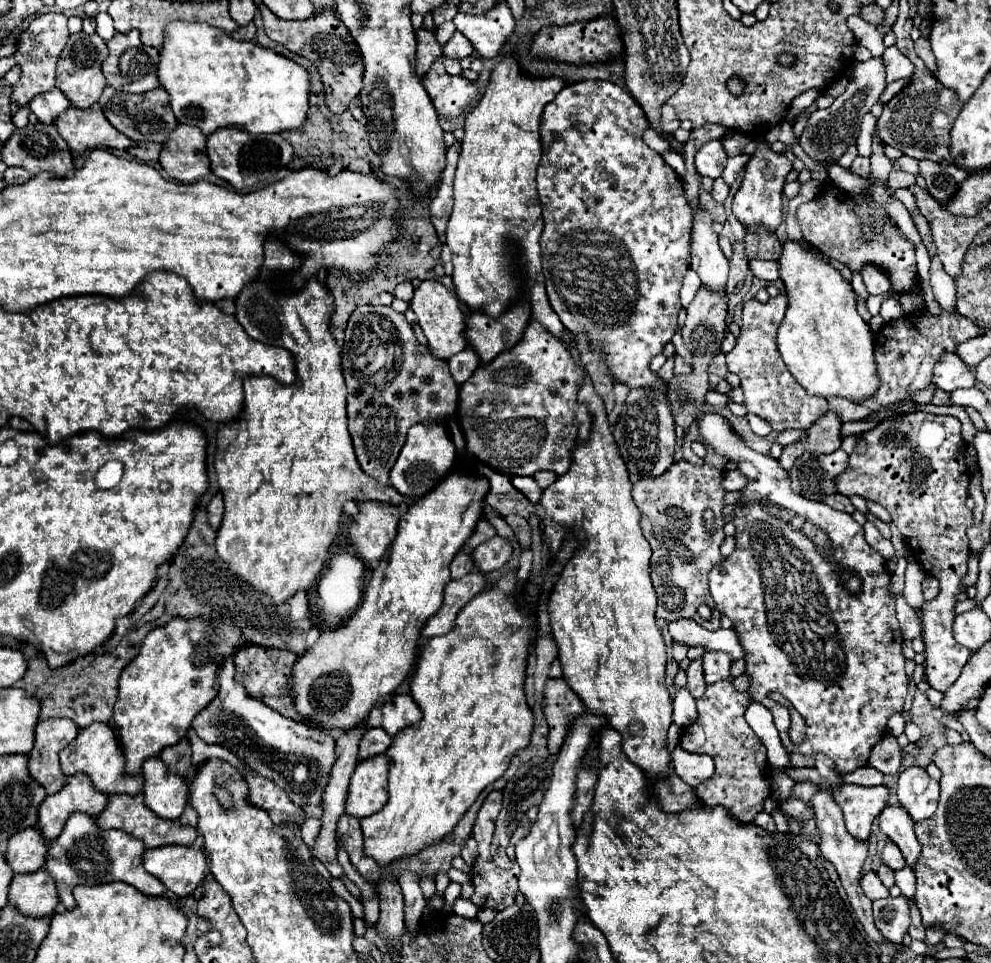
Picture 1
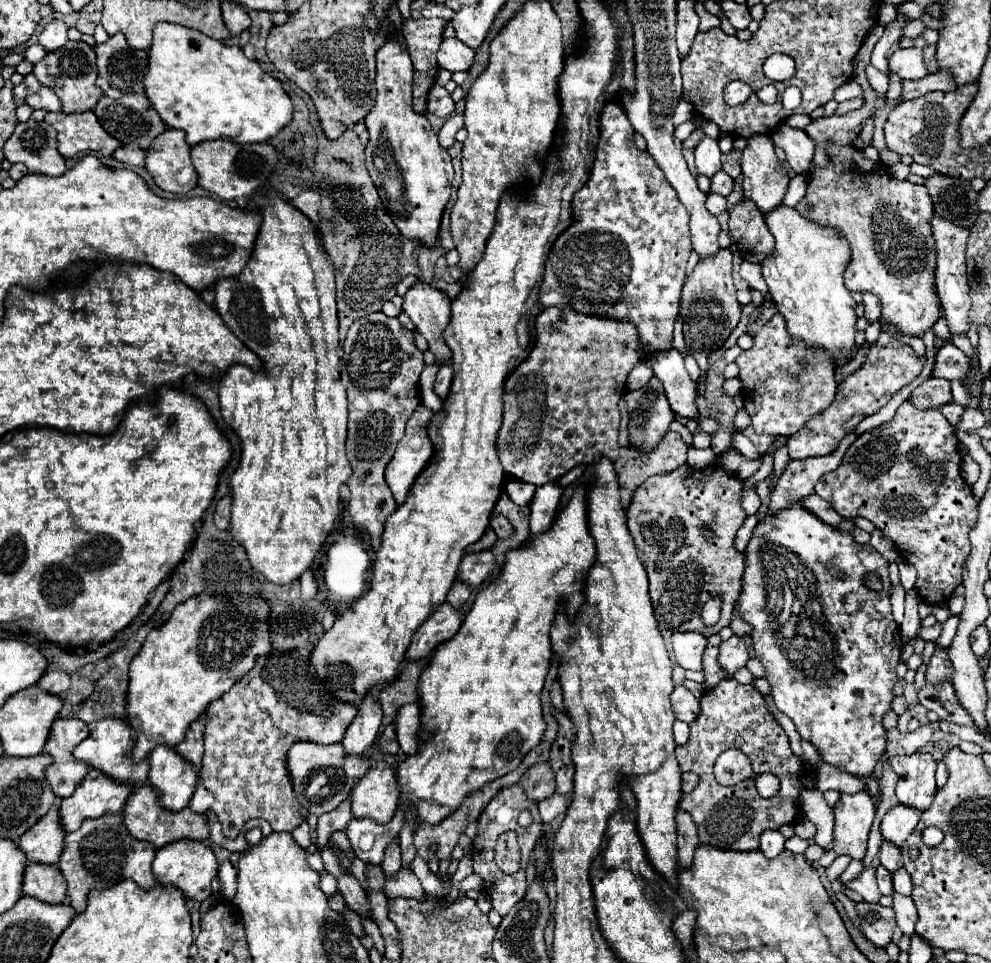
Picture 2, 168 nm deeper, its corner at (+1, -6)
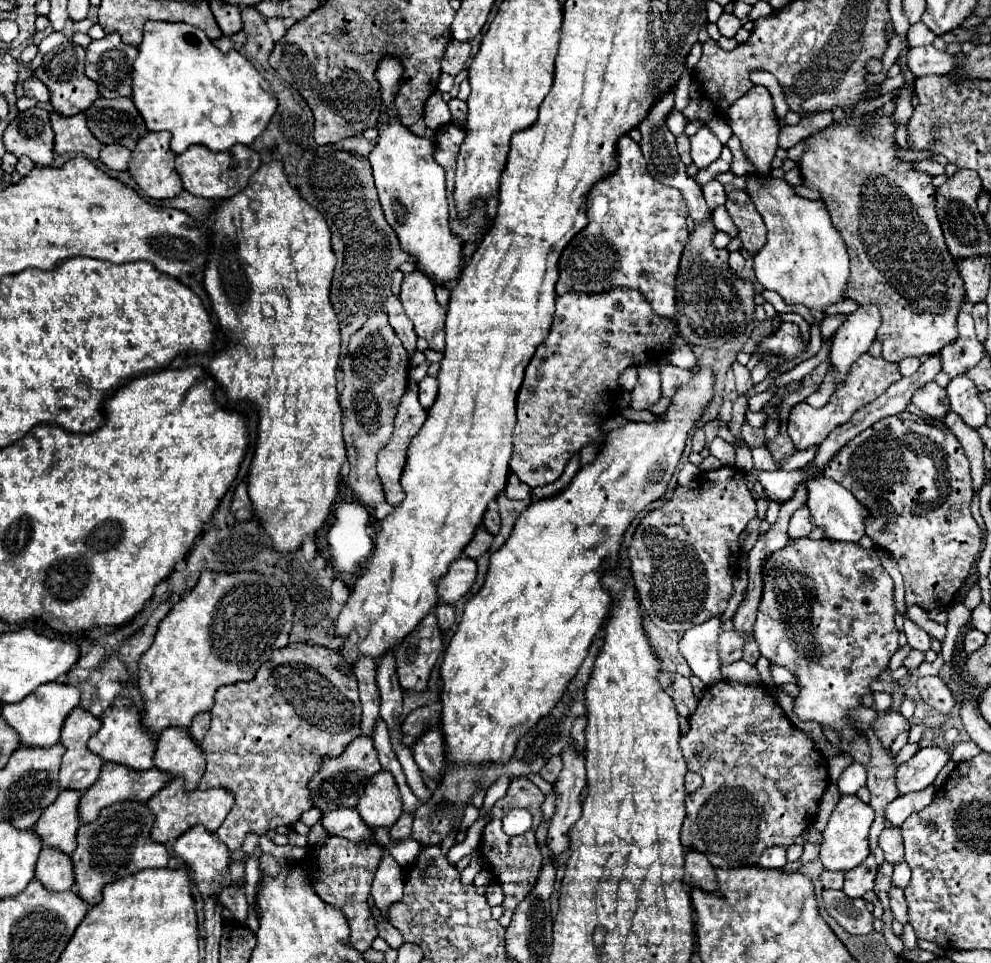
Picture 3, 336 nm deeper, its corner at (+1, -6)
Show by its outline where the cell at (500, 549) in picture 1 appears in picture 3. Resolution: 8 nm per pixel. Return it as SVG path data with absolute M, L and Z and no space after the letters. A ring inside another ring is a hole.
M462 556L456 562L452 562L444 578L440 578L440 586L438 586L440 602L454 604L458 598L462 598L470 590L470 586L474 584L474 578L476 578L474 560Z

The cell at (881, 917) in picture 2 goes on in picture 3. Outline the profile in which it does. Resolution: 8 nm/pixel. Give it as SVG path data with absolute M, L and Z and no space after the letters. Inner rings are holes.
M822 890L824 908L850 934L870 934L874 916L862 898L848 898L844 890Z

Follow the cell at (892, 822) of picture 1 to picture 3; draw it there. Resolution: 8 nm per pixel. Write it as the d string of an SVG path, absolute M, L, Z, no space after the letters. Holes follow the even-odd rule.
M928 786L922 792L912 792L912 794L898 796L886 808L886 822L890 826L900 826L912 812L926 808L932 802L934 794L936 794L936 788L934 786Z

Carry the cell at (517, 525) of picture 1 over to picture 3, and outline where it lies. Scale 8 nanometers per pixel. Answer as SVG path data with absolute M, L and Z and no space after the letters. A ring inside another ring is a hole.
M490 506L490 508L486 510L486 514L484 514L484 518L482 518L482 524L484 524L484 528L486 528L492 536L498 534L498 530L500 530L500 516L498 516L498 510L496 510L494 506Z

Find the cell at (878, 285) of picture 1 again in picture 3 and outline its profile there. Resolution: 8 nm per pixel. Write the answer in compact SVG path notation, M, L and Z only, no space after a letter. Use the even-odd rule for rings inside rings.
M864 306L848 314L846 322L836 330L830 350L832 366L836 370L836 386L844 382L844 374L848 374L852 362L856 362L860 354L868 352L878 326L880 312L876 306Z

